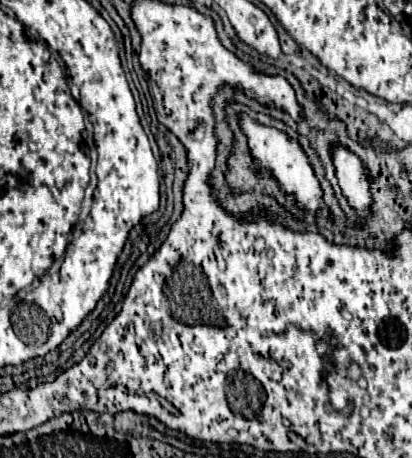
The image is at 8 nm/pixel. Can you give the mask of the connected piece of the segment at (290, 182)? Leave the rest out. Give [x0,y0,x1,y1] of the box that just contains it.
[240,116,328,218]

